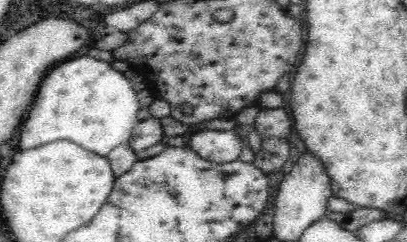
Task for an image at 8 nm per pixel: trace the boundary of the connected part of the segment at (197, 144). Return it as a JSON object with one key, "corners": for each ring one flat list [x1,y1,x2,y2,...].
{"corners":[[202,130,192,133,188,147,199,155,199,158,221,164,238,161,244,143,234,130]]}

